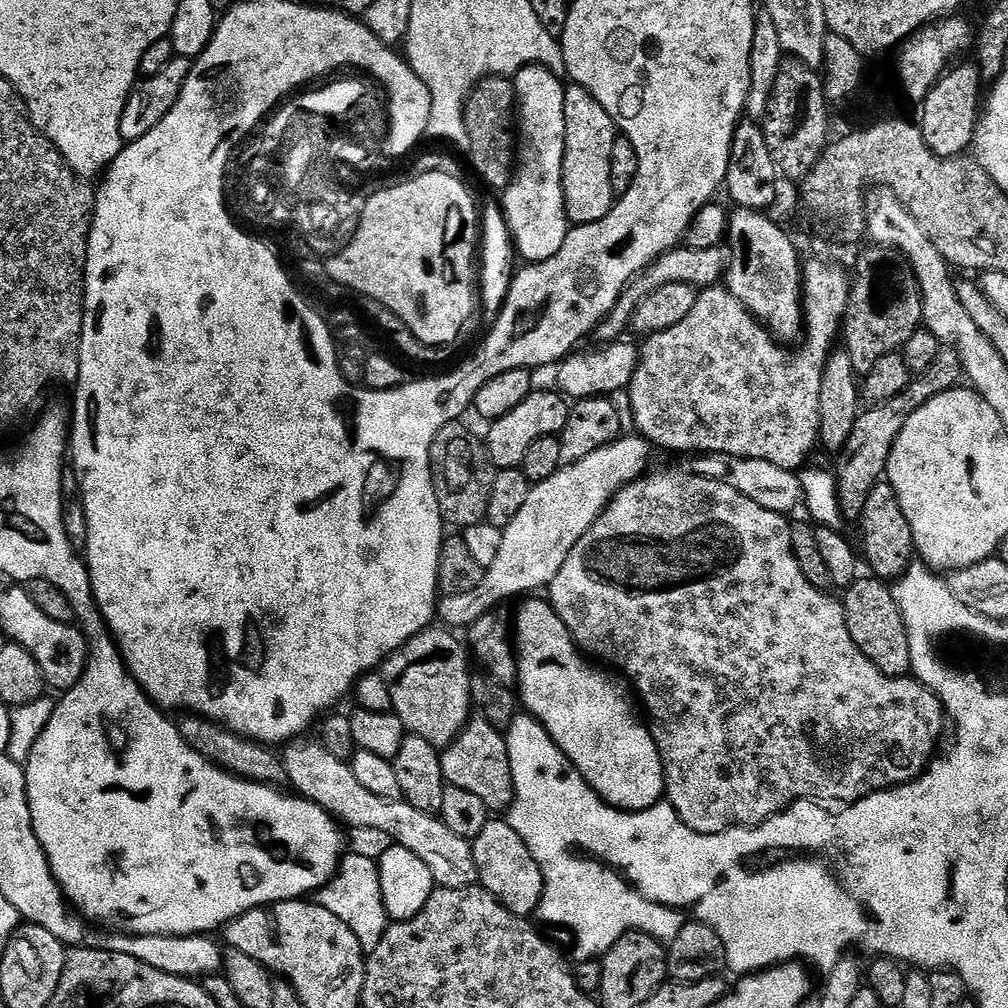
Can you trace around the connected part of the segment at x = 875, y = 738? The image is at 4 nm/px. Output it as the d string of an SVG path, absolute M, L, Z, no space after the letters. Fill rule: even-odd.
M682 470L654 472L641 475L639 479L633 480L612 497L608 504L605 505L605 509L596 517L595 522L588 528L587 532L571 548L566 562L562 562L562 569L558 570L558 574L552 579L546 595L549 596L547 596L547 599L552 605L552 611L560 615L562 622L568 628L577 647L589 657L596 656L624 672L625 676L634 684L637 692L640 694L652 718L652 720L650 719L650 731L664 763L666 800L672 809L676 811L681 822L690 830L694 830L703 836L709 836L710 834L725 832L727 828L753 828L755 824L766 822L769 818L775 816L777 812L784 811L788 805L794 804L798 800L811 800L813 802L844 800L840 802L855 802L875 792L883 792L886 788L897 788L899 784L908 784L909 781L915 780L932 763L934 753L937 751L935 748L936 739L940 736L942 705L935 692L923 686L918 686L915 679L908 676L886 676L884 673L879 672L860 653L860 649L856 647L844 621L843 603L837 597L835 600L834 597L827 596L829 594L827 591L815 588L806 578L804 571L798 566L796 555L792 552L792 528L790 527L790 523L788 524L789 517L779 512L771 512L763 504L757 504L756 501L742 494L725 479L722 481L714 478L698 478ZM736 598L742 602L742 606L734 606Z

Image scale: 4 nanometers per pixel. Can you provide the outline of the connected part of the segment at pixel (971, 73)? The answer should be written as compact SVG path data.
M975 63L958 64L949 67L933 88L922 97L924 121L919 121L918 127L924 133L924 141L929 148L941 158L959 156L969 151L976 132L978 113L982 108L982 77L979 67Z

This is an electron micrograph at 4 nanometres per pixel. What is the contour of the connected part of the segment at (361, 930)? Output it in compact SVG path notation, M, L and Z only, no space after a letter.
M355 854L345 855L340 861L336 875L323 889L322 895L324 907L329 908L338 919L346 921L350 930L354 930L360 947L365 953L371 954L378 946L378 942L382 942L384 933L390 927L382 902L380 869L377 861Z

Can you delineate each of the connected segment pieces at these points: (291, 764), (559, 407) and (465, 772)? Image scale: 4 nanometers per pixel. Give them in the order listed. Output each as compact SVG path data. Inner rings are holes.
M297 738L282 748L282 772L299 795L312 800L331 812L339 821L345 820L349 829L378 828L395 838L411 852L417 852L432 868L432 879L442 888L466 888L477 883L476 863L467 836L454 834L439 815L410 806L403 798L385 800L376 796L354 778L351 763L334 758L319 739Z
M534 390L525 400L518 402L514 410L491 421L489 428L492 429L488 432L488 440L486 439L486 453L497 469L519 469L527 461L528 451L534 445L545 438L555 437L566 426L569 401L563 395L552 392Z
M487 718L469 719L455 740L440 752L440 765L445 781L453 788L470 790L486 802L493 813L508 810L514 799L508 741L505 733Z

